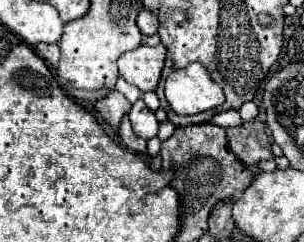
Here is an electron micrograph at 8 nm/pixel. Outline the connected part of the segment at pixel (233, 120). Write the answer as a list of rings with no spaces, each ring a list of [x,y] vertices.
[[[231,109],[231,111],[225,111],[225,113],[213,115],[213,119],[209,123],[221,125],[221,127],[237,127],[237,125],[241,125],[241,115],[239,115],[237,109]]]

